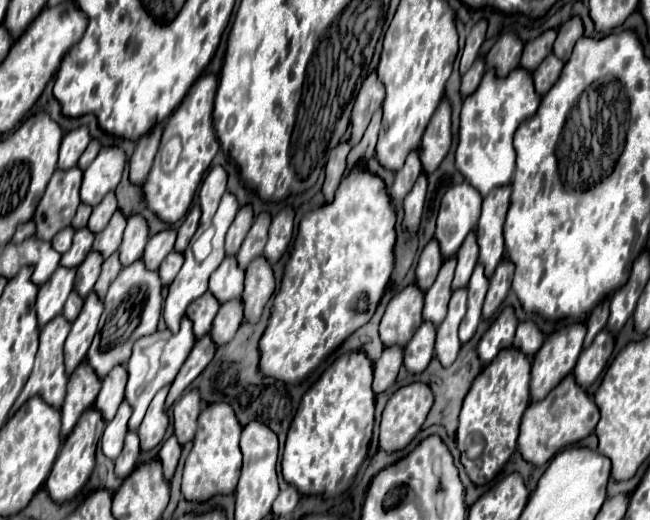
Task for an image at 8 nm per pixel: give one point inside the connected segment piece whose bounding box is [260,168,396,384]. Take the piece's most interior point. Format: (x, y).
(346, 249)

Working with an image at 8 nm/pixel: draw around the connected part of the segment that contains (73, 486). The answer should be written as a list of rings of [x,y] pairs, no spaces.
[[[90,408],[78,420],[74,434],[70,434],[70,438],[66,438],[66,442],[64,442],[64,446],[62,446],[54,466],[52,466],[52,472],[46,480],[46,492],[50,494],[50,498],[54,502],[64,504],[64,502],[72,500],[84,488],[84,484],[88,482],[88,478],[94,470],[94,464],[96,464],[96,446],[98,446],[98,440],[102,436],[104,426],[106,426],[106,422],[104,422],[102,414],[96,408]]]

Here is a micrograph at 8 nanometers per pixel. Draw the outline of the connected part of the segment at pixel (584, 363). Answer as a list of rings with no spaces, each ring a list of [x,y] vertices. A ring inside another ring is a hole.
[[[602,330],[594,338],[592,346],[580,354],[578,366],[574,366],[574,378],[578,386],[588,388],[598,380],[598,376],[604,372],[612,356],[612,350],[614,350],[614,336],[608,330]]]

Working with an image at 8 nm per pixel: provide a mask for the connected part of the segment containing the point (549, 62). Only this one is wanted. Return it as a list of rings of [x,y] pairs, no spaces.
[[[550,54],[550,56],[538,66],[538,70],[532,72],[534,88],[536,88],[536,92],[538,92],[540,96],[544,96],[544,94],[550,90],[550,86],[554,86],[554,82],[558,80],[562,68],[564,68],[564,62],[558,60],[554,54]]]

